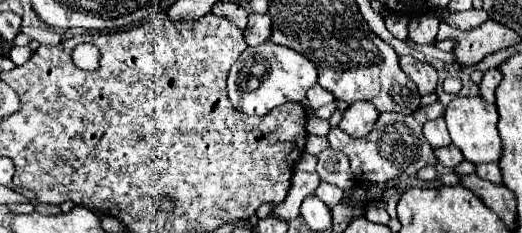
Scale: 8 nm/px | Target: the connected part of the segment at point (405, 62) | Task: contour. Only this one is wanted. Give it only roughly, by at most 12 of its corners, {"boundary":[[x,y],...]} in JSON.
{"boundary":[[399,57],[421,95],[435,91],[437,73],[415,57]]}

